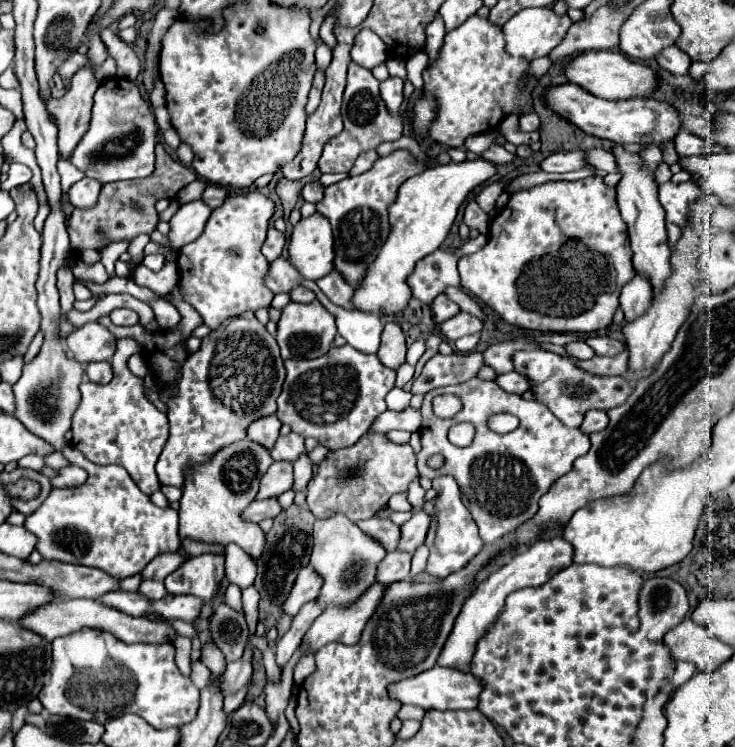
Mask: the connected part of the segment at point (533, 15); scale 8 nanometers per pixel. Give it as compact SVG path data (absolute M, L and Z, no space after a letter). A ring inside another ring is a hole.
M550 7L522 9L502 25L506 49L514 57L532 61L546 57L564 39L572 25L568 15L556 15Z

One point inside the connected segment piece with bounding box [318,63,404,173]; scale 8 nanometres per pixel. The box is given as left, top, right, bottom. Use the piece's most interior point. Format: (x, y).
(367, 123)

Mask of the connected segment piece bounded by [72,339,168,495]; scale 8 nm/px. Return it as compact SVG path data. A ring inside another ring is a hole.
M120 339L112 357L114 379L108 385L88 381L80 385L82 403L72 419L72 445L96 465L122 465L138 487L146 495L152 495L160 489L154 465L168 439L168 419L146 399L142 379L132 375L126 367L126 359L132 353L140 353L140 345L132 339Z

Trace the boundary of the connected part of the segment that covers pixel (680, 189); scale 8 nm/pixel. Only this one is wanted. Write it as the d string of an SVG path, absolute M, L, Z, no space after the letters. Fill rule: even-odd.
M668 181L658 187L658 199L666 211L666 219L676 223L678 227L684 227L684 223L686 223L688 205L702 195L704 195L702 187L698 187L692 181L680 183L680 185Z

